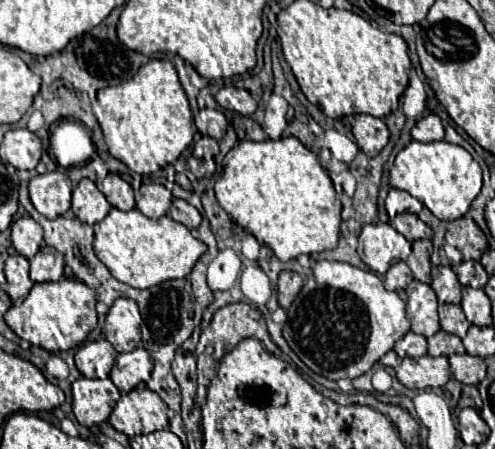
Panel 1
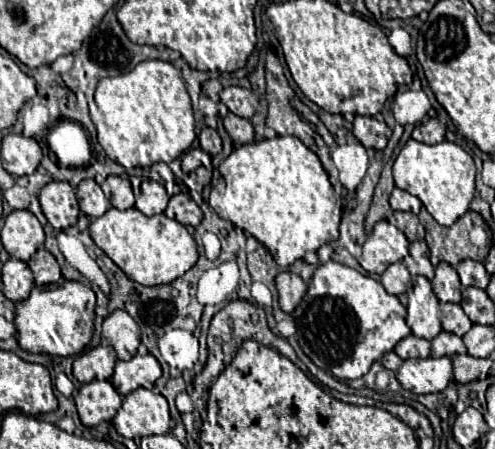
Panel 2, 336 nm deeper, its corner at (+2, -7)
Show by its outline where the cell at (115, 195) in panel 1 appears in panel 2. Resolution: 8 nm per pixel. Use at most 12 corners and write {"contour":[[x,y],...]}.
{"contour":[[107,176],[101,184],[107,200],[117,210],[135,206],[131,182]]}

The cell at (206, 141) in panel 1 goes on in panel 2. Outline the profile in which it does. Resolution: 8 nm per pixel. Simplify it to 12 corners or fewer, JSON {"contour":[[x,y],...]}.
{"contour":[[200,148],[183,156],[183,172],[204,166],[211,170],[212,157]]}

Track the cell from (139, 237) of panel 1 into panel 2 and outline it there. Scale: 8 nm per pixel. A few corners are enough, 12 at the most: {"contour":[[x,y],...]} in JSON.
{"contour":[[109,208],[93,242],[141,286],[163,286],[199,258],[165,214]]}

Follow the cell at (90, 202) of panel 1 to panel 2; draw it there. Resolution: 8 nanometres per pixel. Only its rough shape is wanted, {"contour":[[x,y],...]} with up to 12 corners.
{"contour":[[95,180],[77,186],[79,208],[99,218],[111,206]]}

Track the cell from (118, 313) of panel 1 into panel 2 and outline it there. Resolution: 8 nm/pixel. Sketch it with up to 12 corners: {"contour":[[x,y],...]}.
{"contour":[[125,310],[105,318],[103,336],[119,360],[141,344],[139,326]]}

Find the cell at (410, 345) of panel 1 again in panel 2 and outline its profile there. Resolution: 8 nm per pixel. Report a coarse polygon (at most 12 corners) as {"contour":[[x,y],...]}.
{"contour":[[409,334],[395,346],[395,354],[427,358],[429,342]]}

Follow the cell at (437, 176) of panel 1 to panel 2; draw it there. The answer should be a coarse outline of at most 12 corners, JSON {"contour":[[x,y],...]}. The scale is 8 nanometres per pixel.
{"contour":[[409,140],[395,186],[453,226],[475,196],[475,162],[447,140]]}

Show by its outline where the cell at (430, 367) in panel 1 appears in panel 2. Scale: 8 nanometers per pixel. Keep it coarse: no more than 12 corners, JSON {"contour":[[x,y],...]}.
{"contour":[[449,358],[405,360],[397,380],[415,394],[443,392]]}

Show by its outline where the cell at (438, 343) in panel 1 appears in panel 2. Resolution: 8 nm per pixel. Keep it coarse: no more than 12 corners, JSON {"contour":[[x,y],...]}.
{"contour":[[441,332],[431,340],[433,358],[465,354],[459,336]]}

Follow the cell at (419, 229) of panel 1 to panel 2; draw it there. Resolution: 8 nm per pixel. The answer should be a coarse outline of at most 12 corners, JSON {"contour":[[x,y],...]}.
{"contour":[[395,212],[395,226],[409,242],[421,240],[423,228],[413,212]]}

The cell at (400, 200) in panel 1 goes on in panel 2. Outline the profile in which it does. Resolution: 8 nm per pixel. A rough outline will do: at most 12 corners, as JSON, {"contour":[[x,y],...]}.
{"contour":[[401,188],[393,190],[389,202],[393,210],[419,214],[419,198]]}

